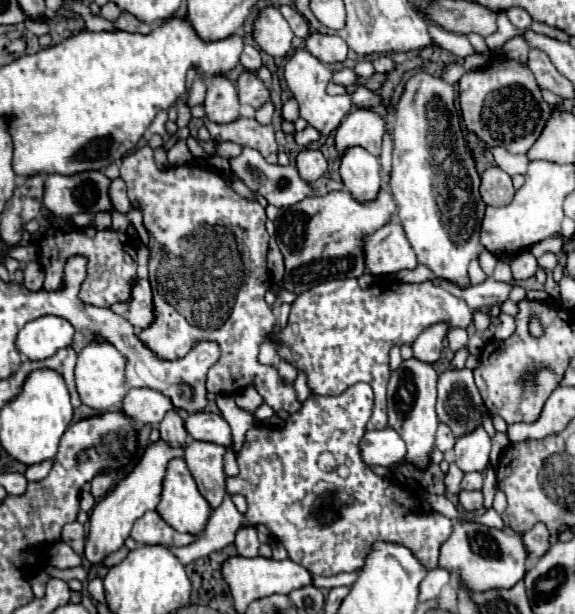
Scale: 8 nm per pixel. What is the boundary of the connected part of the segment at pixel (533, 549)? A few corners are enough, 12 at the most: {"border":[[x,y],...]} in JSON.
{"border":[[545,524],[523,534],[529,566],[545,556],[551,534]]}

